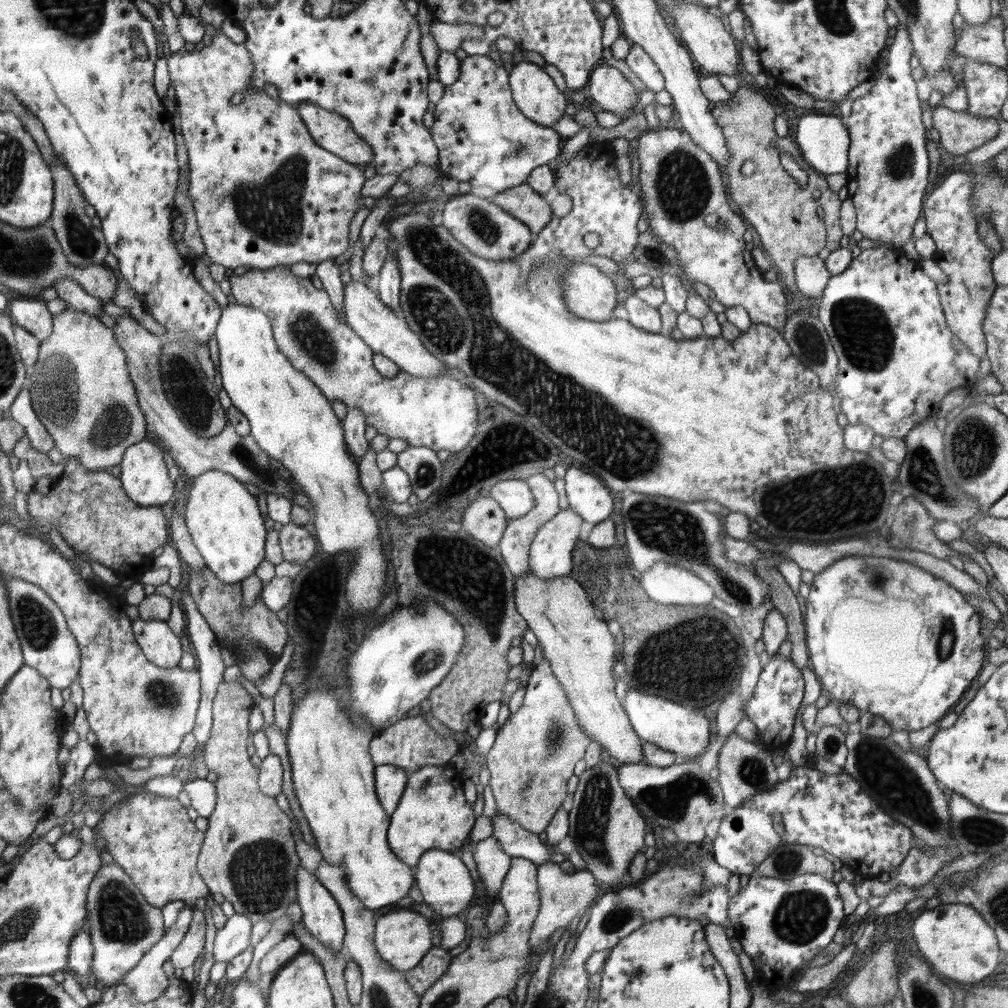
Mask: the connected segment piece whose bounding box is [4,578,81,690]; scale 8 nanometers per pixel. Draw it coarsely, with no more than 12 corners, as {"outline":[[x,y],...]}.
{"outline":[[11,578],[8,608],[26,666],[54,688],[80,672],[58,605]]}

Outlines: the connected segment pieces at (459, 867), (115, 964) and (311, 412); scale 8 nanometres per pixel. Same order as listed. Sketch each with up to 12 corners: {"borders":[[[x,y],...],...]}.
{"borders":[[[459,854],[416,863],[423,901],[442,917],[469,907],[474,882]],[[116,863],[86,901],[92,973],[118,984],[164,935],[160,909]],[[228,304],[213,335],[250,437],[296,480],[346,602],[386,592],[373,502],[343,425],[271,321]]]}

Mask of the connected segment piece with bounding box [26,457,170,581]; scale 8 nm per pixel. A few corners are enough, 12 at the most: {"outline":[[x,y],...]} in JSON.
{"outline":[[68,457],[26,493],[40,537],[140,581],[170,536],[166,508]]}

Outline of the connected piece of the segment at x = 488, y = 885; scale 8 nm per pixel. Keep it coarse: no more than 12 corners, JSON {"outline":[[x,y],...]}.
{"outline":[[490,836],[473,858],[485,890],[496,894],[510,868],[510,855]]}

